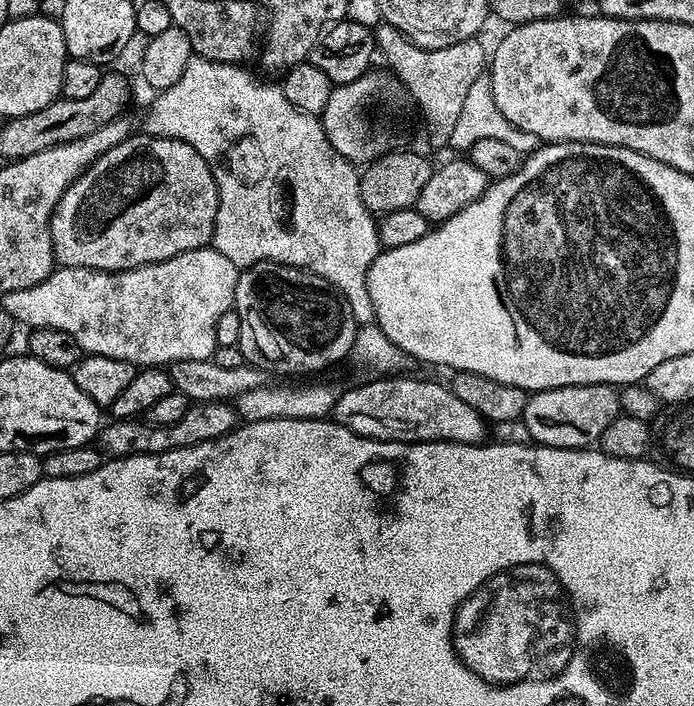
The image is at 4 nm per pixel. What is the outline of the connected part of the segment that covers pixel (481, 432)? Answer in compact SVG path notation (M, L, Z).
M408 376L405 380L372 380L369 384L360 384L357 388L352 388L349 392L344 392L336 400L330 412L331 419L337 424L341 424L344 428L348 428L354 434L359 436L369 436L371 440L401 440L404 444L425 444L431 440L441 440L442 442L454 442L455 444L482 444L485 443L486 437L489 435L489 425L474 410L470 410L470 406L466 406L466 402L461 402L458 394L452 392L451 387L435 384L432 380L415 380L414 377Z

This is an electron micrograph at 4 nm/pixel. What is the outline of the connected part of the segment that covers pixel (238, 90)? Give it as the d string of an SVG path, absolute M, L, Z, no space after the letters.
M193 55L192 60L186 66L186 70L182 70L182 78L178 78L178 82L174 82L174 86L155 93L156 101L148 108L148 117L144 120L143 131L150 136L161 136L162 138L186 142L190 146L194 146L194 150L198 150L198 154L202 154L202 158L206 158L206 162L216 179L218 198L220 199L211 247L216 248L222 254L226 254L226 258L230 258L230 262L234 262L236 268L243 270L249 268L251 264L269 260L270 262L278 262L318 274L318 278L330 282L333 288L346 298L357 325L375 324L374 302L370 302L370 290L366 286L366 278L370 266L380 256L382 245L377 217L369 212L362 202L360 172L357 165L344 158L338 150L334 150L334 146L330 144L330 140L326 136L326 130L323 129L320 116L311 116L309 112L298 110L288 101L284 89L279 83L263 84L262 81L255 80L246 69L247 67L239 64L210 62L206 58Z

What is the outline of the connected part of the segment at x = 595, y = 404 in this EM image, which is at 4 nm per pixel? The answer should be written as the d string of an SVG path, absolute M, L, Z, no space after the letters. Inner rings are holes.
M575 384L533 392L523 414L529 437L551 448L587 448L602 438L606 426L622 415L620 393L611 384Z

